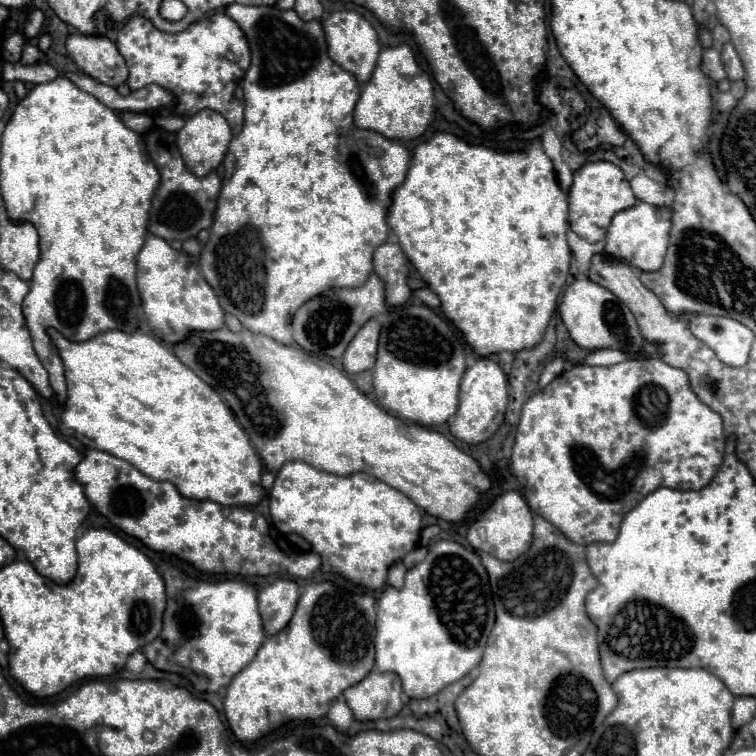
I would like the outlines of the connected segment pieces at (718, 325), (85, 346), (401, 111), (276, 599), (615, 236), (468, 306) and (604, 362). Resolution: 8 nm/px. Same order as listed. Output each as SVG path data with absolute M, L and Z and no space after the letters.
M694 316L690 320L692 334L708 344L728 366L744 366L754 342L752 330L726 316Z
M50 330L50 336L60 352L60 358L64 362L64 370L66 370L66 382L68 382L68 400L66 406L60 408L60 432L68 438L76 438L80 444L84 444L86 448L96 448L96 450L104 450L112 456L118 456L130 464L134 464L142 474L150 476L152 480L168 480L172 482L178 492L186 498L194 498L194 500L212 500L218 502L222 506L256 506L260 504L260 500L264 498L264 488L260 484L260 476L262 476L262 460L256 454L256 450L250 444L250 438L246 436L246 432L242 430L242 426L238 424L238 420L234 418L232 410L222 402L222 398L218 396L218 392L208 386L204 380L200 380L190 368L186 368L186 364L182 364L178 360L178 356L174 356L174 350L164 346L160 340L156 340L152 334L144 334L144 332L134 332L134 334L126 334L126 332L118 332L118 330L110 330L104 334L98 334L86 342L70 342L64 336L60 336L58 332Z
M400 44L396 48L384 48L372 78L362 86L360 100L354 108L354 122L358 128L374 130L384 138L410 142L424 134L434 112L434 92L428 72L424 72L414 58L410 46Z
M274 580L258 592L258 610L266 636L278 634L294 614L298 602L298 584L294 580Z
M638 202L636 206L618 212L612 218L612 224L606 232L604 240L604 256L632 262L642 272L656 272L660 270L668 246L668 232L670 232L670 210L664 210L662 218L656 216L656 206Z
M434 134L428 142L420 144L414 150L412 166L408 170L406 180L394 190L392 196L392 206L388 212L388 226L398 234L398 242L402 252L408 256L412 266L418 270L422 280L428 284L432 292L438 294L440 298L440 310L444 316L460 330L462 338L472 346L472 350L478 356L492 356L498 352L518 352L524 348L534 348L540 340L542 334L546 332L546 326L552 318L552 312L556 308L558 294L566 282L568 268L570 268L570 248L566 242L566 230L568 230L568 204L566 204L566 194L560 190L554 178L552 162L544 154L540 140L534 140L528 148L528 152L494 152L484 146L468 146L464 140L452 136L452 134Z
M622 352L622 354L588 354L582 360L582 364L588 364L588 366L610 366L610 364L624 362L628 358L630 356L626 356L626 352Z

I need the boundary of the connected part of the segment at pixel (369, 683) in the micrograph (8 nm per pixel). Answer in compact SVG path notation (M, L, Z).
M372 670L360 684L344 692L344 700L360 722L392 718L402 710L402 686L394 672Z

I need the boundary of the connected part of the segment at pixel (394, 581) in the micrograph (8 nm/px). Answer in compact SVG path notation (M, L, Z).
M396 562L392 568L390 568L390 574L388 574L388 584L392 586L392 588L402 588L402 584L404 584L404 572L406 572L406 568L404 568L404 564L400 564L400 562Z

